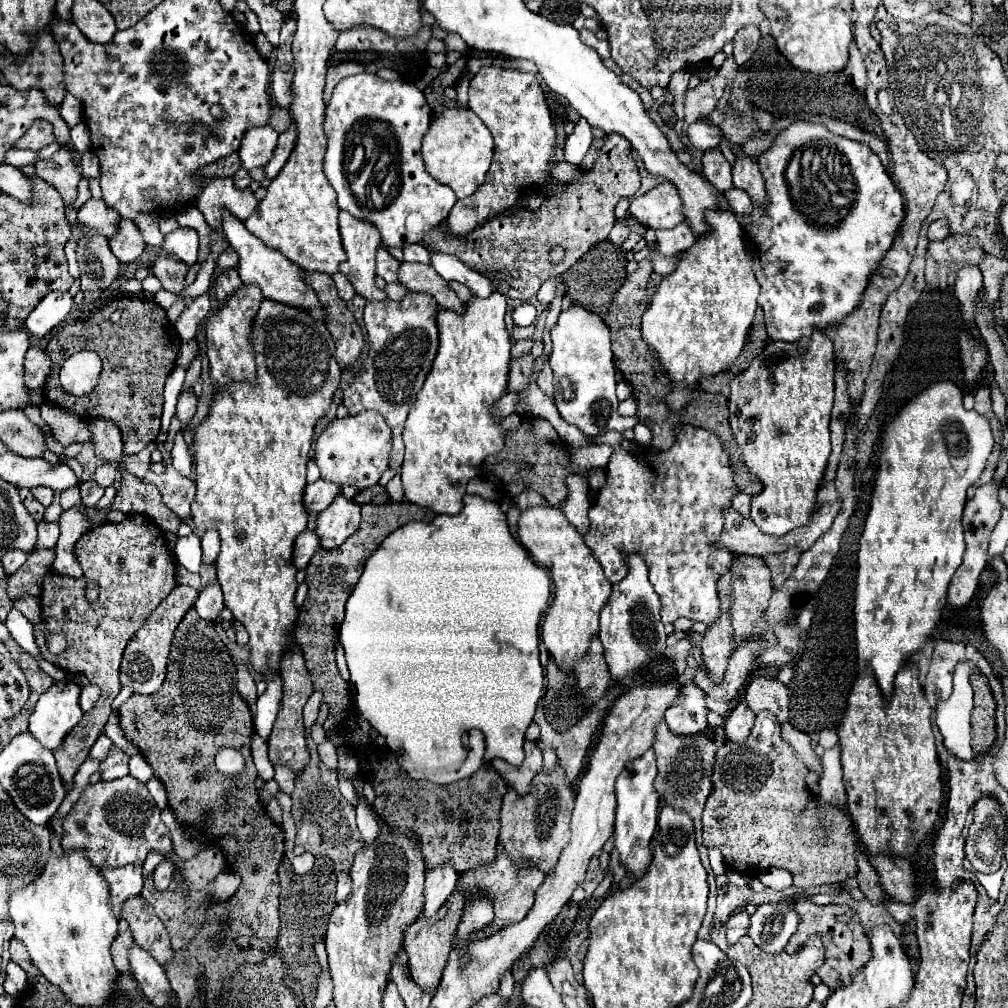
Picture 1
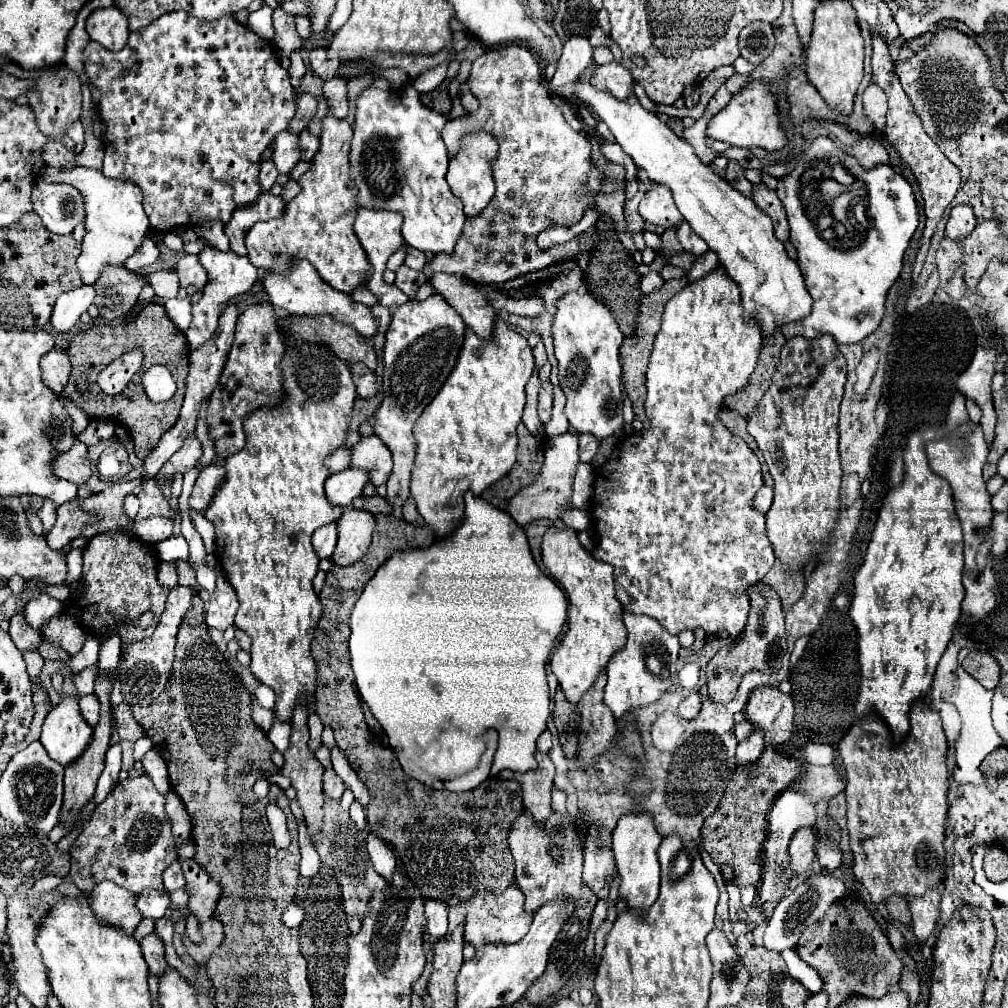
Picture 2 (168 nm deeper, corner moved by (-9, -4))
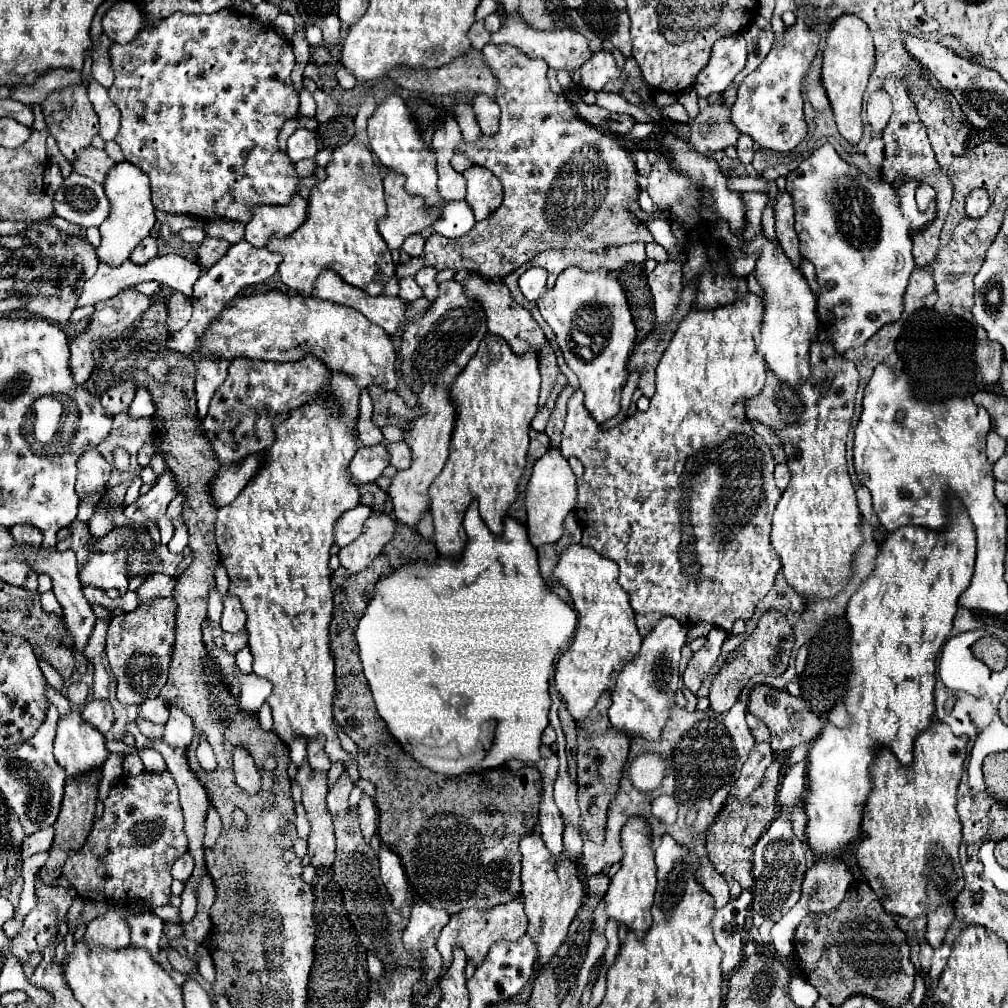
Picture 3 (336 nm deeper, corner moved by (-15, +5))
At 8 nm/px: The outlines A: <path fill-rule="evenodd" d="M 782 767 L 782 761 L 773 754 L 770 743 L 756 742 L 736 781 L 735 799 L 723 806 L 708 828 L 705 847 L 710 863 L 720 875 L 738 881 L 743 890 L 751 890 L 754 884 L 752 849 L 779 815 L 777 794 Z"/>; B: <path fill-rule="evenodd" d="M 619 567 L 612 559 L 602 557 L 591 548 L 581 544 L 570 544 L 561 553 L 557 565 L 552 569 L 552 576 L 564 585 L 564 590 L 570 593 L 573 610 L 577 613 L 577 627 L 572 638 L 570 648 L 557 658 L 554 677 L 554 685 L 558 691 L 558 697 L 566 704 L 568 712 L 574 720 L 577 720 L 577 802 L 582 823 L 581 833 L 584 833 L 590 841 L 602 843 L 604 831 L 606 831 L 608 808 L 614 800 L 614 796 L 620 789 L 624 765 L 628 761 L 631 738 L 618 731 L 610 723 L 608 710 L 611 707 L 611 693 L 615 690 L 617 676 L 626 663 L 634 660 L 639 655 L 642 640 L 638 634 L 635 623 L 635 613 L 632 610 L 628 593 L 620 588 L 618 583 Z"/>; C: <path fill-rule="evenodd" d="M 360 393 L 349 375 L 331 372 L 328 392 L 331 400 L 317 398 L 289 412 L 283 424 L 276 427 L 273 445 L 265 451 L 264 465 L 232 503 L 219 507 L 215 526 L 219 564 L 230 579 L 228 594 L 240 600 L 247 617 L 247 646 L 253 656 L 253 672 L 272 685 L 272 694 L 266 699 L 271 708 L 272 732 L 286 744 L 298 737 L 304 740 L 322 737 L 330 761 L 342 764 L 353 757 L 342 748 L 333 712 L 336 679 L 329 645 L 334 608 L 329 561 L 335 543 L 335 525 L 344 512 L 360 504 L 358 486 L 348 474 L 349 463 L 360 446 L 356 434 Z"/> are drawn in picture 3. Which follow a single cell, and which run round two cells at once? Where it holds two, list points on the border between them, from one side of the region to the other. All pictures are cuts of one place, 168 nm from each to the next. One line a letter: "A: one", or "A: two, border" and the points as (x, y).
A: two, border (776, 758), (764, 771), (759, 785), (744, 800), (735, 798)
B: two, border (610, 694), (605, 692), (585, 717), (577, 722)
C: one

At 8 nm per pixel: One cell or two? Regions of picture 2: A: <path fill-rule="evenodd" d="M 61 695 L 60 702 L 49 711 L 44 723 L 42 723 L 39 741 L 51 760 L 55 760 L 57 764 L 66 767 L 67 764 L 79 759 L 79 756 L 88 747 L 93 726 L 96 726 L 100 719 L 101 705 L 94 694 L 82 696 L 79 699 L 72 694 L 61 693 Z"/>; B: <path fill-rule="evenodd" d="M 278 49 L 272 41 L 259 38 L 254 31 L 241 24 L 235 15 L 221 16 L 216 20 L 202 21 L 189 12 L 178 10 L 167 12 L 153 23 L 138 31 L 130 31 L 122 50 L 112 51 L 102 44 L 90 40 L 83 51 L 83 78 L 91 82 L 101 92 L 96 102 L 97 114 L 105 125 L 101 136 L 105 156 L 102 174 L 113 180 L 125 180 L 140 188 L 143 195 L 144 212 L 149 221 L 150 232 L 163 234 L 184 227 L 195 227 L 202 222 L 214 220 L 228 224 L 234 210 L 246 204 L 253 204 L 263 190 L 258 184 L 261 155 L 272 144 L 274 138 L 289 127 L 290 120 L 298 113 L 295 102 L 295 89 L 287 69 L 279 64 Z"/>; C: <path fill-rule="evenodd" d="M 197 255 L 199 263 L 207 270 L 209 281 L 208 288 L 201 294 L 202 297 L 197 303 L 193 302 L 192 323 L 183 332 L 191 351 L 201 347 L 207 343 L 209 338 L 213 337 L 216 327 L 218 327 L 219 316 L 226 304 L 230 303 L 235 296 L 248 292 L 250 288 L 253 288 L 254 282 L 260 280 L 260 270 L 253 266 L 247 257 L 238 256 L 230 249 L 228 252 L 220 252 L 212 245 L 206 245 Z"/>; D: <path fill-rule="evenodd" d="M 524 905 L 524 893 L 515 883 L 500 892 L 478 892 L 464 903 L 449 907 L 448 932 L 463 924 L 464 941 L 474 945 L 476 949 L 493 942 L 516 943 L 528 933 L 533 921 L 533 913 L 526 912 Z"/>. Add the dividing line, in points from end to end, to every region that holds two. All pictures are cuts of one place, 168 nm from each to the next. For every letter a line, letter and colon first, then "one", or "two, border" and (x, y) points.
A: two, border (79, 699), (79, 711), (92, 727)
B: one
C: one
D: one

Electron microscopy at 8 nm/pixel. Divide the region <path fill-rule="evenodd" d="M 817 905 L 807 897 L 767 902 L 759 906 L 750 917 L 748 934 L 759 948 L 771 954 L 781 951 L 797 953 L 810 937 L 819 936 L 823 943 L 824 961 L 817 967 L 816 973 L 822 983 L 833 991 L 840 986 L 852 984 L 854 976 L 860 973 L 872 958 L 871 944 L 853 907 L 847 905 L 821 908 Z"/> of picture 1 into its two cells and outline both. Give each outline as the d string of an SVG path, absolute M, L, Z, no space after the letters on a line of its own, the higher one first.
M807 897L796 900L795 908L799 913L800 921L797 931L785 945L784 951L790 954L797 953L810 937L819 936L823 943L824 961L817 967L816 973L820 976L822 983L833 991L840 986L852 984L854 976L860 973L860 970L872 958L871 944L853 907L847 905L821 908L817 905Z
M796 900L767 902L750 917L749 936L759 948L771 954L781 953L797 931L800 921Z

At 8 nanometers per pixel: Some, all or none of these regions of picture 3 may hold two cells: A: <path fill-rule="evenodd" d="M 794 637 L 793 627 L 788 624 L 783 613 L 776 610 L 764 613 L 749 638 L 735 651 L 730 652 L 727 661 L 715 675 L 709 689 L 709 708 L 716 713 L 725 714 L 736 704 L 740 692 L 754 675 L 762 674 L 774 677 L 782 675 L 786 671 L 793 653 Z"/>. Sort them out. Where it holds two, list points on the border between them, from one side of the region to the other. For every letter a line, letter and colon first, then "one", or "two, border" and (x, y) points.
A: one

